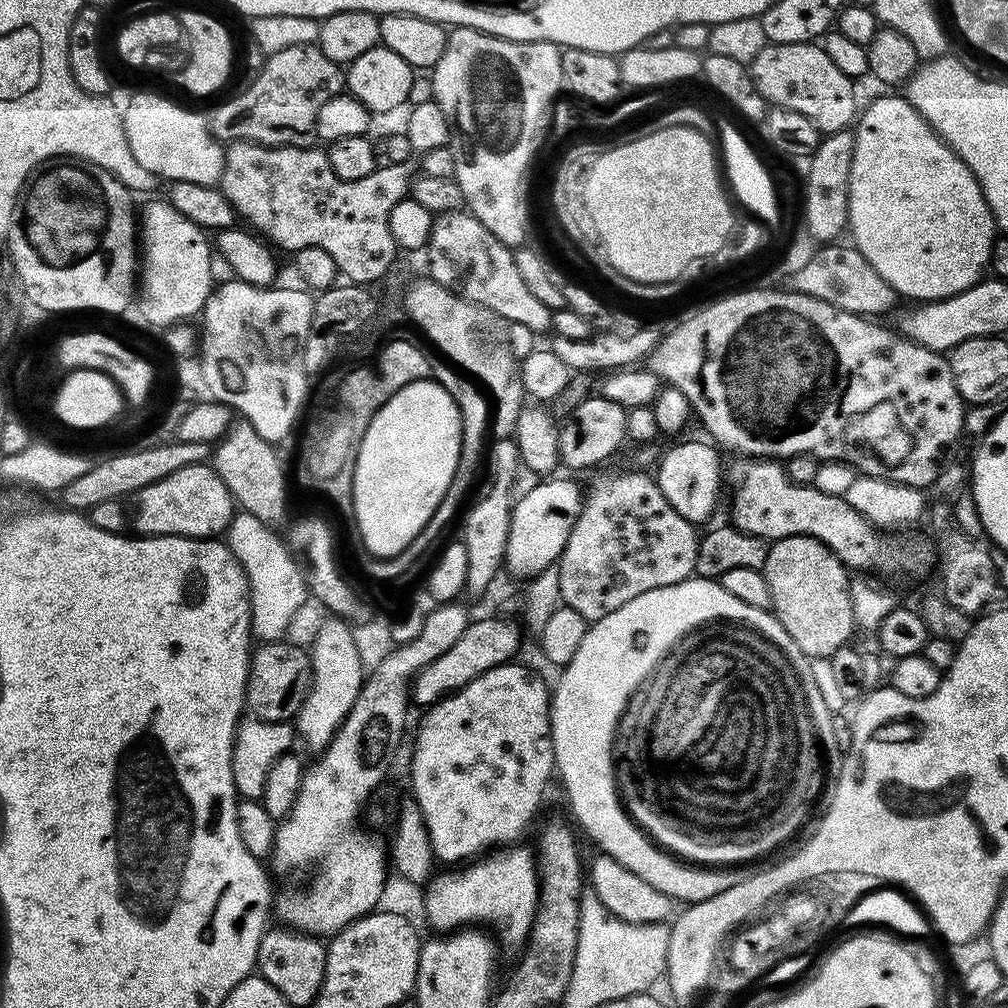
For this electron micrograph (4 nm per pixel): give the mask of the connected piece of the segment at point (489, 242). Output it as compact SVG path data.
M467 210L439 213L432 221L432 233L426 249L428 255L427 275L443 288L459 292L475 304L494 310L509 324L522 323L535 334L551 333L553 309L542 306L526 286L518 270L513 249L503 244L478 218Z

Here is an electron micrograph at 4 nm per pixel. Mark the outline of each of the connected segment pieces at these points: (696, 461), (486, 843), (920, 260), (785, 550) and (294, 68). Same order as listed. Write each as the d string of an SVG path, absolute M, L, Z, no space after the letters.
M684 440L681 444L674 445L673 448L661 458L660 465L657 466L656 472L654 471L656 485L662 490L666 502L670 502L670 506L674 506L674 510L678 510L678 514L682 514L682 518L686 518L694 526L701 526L700 524L704 523L704 525L707 525L709 523L707 520L715 514L716 503L720 500L722 464L720 468L719 454L721 455L721 453L717 451L711 443L708 444L703 444L700 440Z
M517 662L499 664L494 670L486 670L474 682L470 682L459 692L451 693L443 700L437 700L435 704L427 709L428 712L420 720L420 729L416 732L416 745L412 748L412 790L411 795L415 797L417 806L421 808L422 818L425 820L426 830L430 830L432 849L437 861L446 863L448 866L456 866L461 862L471 861L479 858L489 850L499 849L501 846L512 846L528 832L540 803L544 800L544 787L548 779L554 776L554 765L556 755L552 753L552 718L550 715L550 688L544 685L540 676L535 676L528 668L523 668Z
M903 95L880 96L865 112L863 109L859 113L854 135L856 145L854 146L850 186L848 187L848 228L850 236L852 232L851 243L863 254L866 262L870 262L870 266L874 266L874 270L878 270L878 274L882 274L882 278L886 278L886 282L890 282L890 286L894 286L894 290L900 293L901 297L908 299L909 296L912 299L909 301L912 302L945 300L947 296L953 296L977 284L989 267L992 244L997 240L998 229L990 206L982 194L982 186L978 182L978 178L974 178L970 166L966 166L966 162L962 162L958 153L945 140L940 139L940 135L925 122L922 114L918 114L918 110Z
M809 536L771 541L762 569L772 595L771 611L810 659L829 659L857 631L849 569L822 542Z
M316 44L306 46L290 46L290 50L267 57L263 61L260 73L252 80L252 85L245 92L237 94L233 100L220 104L210 115L212 135L221 142L249 140L255 144L265 144L271 148L278 146L294 146L295 148L311 148L317 143L316 123L318 110L330 102L330 98L341 95L346 88L346 72L339 64L335 64Z

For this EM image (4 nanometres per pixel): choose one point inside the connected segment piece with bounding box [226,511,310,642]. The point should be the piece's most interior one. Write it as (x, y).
(277, 587)

